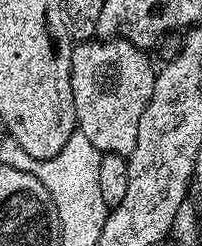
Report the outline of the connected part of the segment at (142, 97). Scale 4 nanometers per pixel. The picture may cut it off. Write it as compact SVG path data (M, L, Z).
M98 38L88 42L79 42L70 51L70 83L72 100L76 108L76 127L103 154L120 154L128 156L136 148L136 132L148 100L152 100L155 67L150 67L147 51L141 50L123 38Z

